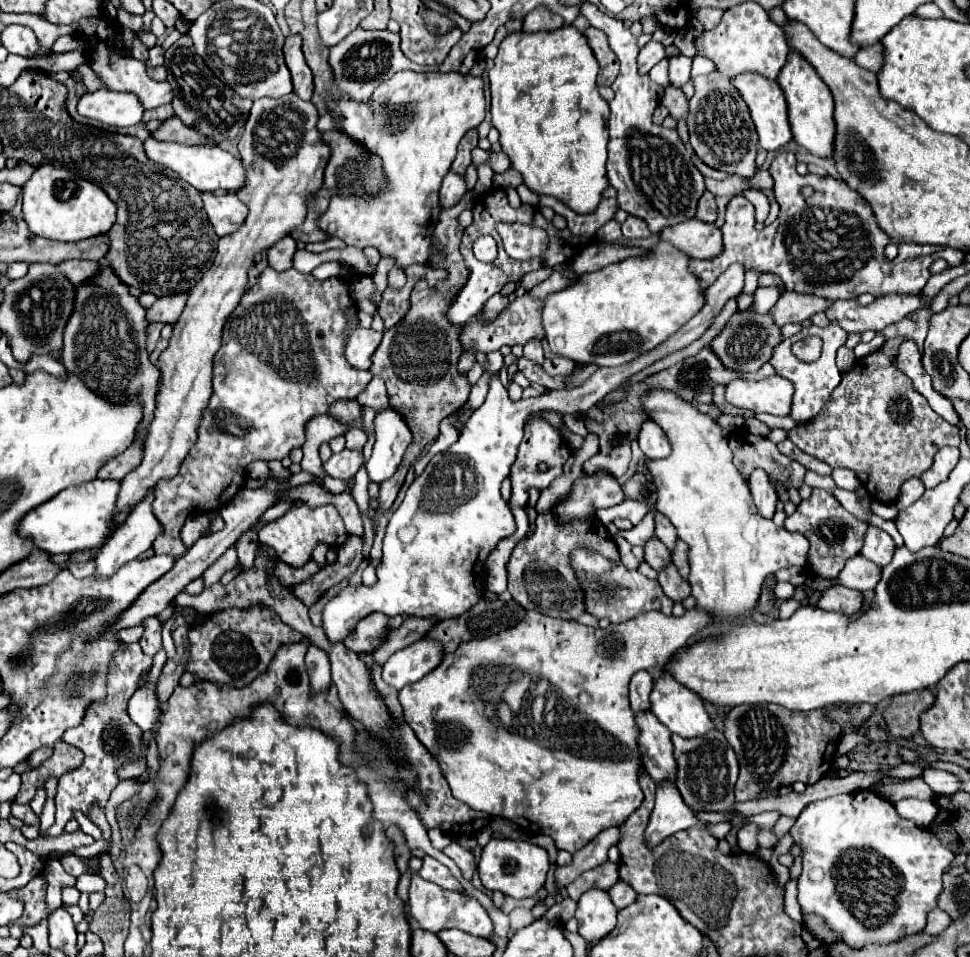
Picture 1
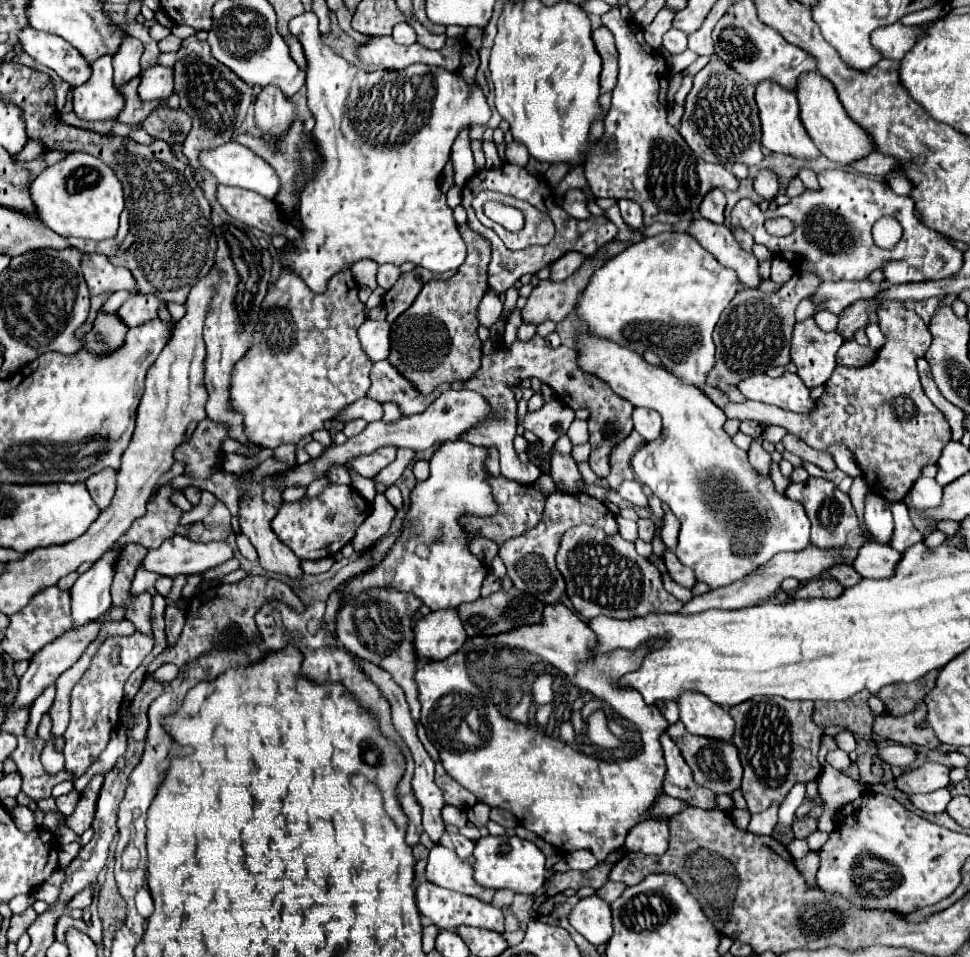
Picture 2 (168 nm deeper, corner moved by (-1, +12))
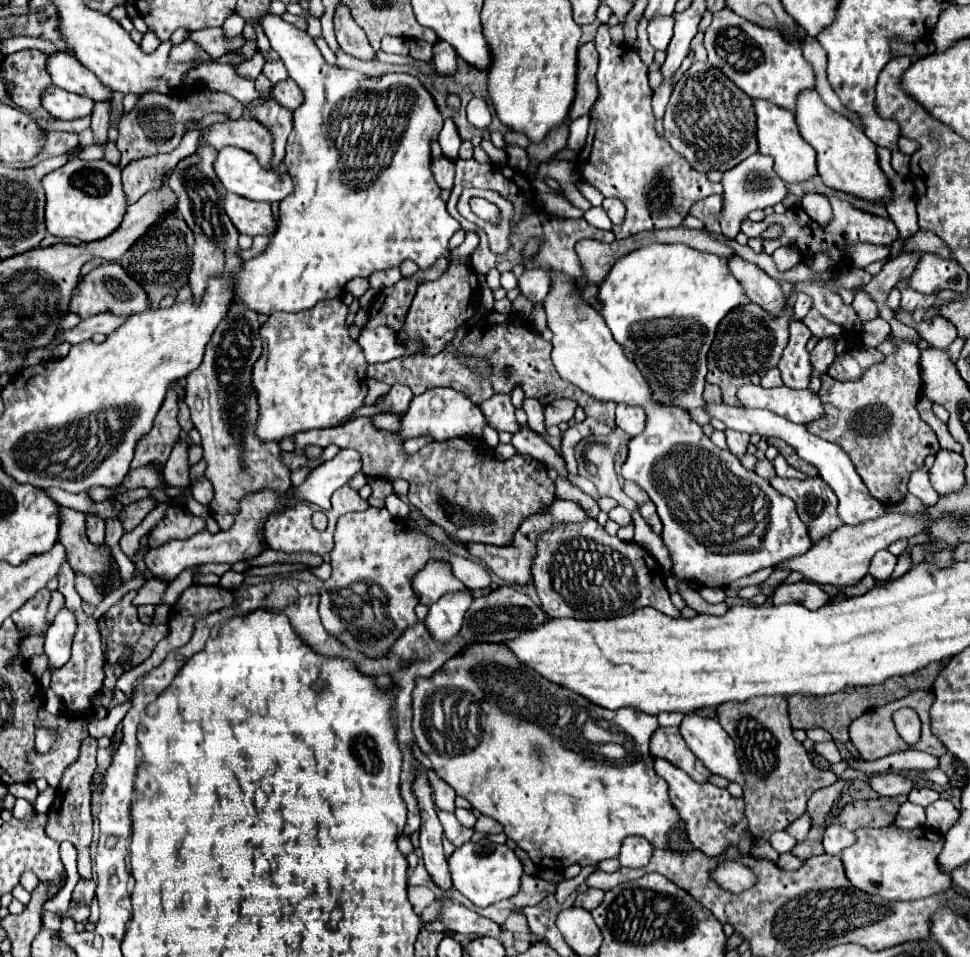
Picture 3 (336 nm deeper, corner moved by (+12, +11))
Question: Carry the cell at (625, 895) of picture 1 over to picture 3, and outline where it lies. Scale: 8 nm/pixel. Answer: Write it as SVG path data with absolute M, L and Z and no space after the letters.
M589 887L585 893L579 893L577 895L577 901L575 901L575 905L577 907L585 907L587 911L593 911L601 901L603 901L603 891L601 889L593 889L593 887Z

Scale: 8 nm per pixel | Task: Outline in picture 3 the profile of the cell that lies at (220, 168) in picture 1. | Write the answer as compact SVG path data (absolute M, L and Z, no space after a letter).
M223 147L217 153L213 169L217 173L217 179L223 183L223 187L227 191L237 193L247 199L253 199L253 201L265 201L265 203L281 201L293 191L293 183L291 183L289 175L277 175L275 171L261 169L257 159L253 159L253 155L249 155L249 151L243 151L239 147Z

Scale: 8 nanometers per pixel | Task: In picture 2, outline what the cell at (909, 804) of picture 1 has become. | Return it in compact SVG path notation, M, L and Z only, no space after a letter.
M946 788L930 792L930 794L914 794L910 796L912 806L924 814L940 814L950 802L950 792Z

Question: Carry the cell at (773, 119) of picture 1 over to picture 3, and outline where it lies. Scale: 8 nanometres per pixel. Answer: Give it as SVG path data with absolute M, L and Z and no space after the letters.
M755 99L753 101L755 113L757 113L757 143L759 143L759 153L773 157L775 161L775 173L787 181L787 183L799 183L807 181L817 173L815 167L815 151L801 139L795 115L783 107L777 107L765 99Z

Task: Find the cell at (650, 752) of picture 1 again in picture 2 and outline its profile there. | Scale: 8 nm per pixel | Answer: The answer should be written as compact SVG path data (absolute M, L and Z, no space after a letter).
M664 732L662 734L662 748L664 748L664 758L666 758L666 782L664 790L668 796L678 798L686 802L688 806L702 808L702 810L714 810L716 808L716 794L712 790L706 790L694 782L692 770L682 758L678 746L670 740L670 736Z

